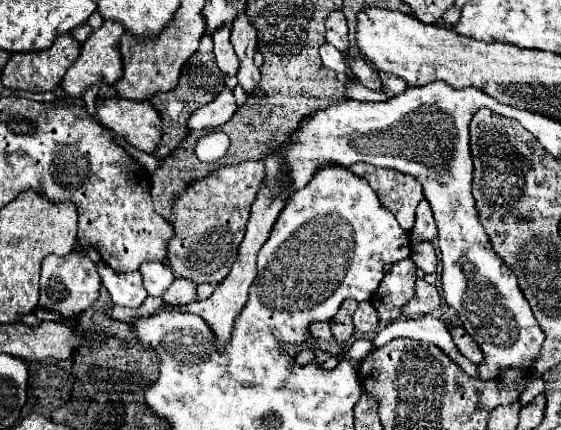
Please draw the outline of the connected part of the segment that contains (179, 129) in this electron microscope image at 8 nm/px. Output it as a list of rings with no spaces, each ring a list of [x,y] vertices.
[[[202,36],[196,54],[182,68],[180,84],[170,92],[162,92],[162,94],[152,96],[152,106],[162,116],[162,128],[164,128],[164,136],[162,136],[162,142],[158,146],[156,158],[166,158],[180,146],[184,136],[188,136],[188,132],[190,132],[188,130],[188,116],[192,116],[192,112],[196,112],[196,108],[202,108],[204,104],[212,102],[222,90],[224,90],[224,74],[220,72],[220,68],[216,66],[216,60],[214,60],[212,36]]]

